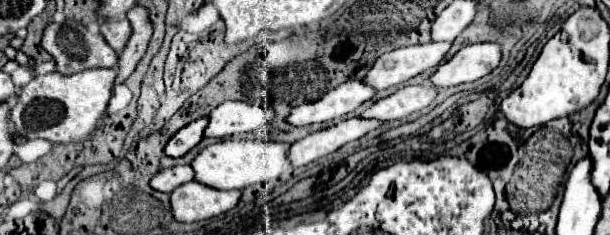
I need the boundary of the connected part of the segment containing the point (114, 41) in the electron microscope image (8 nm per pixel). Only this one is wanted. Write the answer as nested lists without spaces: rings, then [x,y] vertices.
[[[106,20],[100,24],[100,34],[104,36],[110,48],[114,48],[116,52],[122,52],[132,34],[132,28],[128,20]]]

